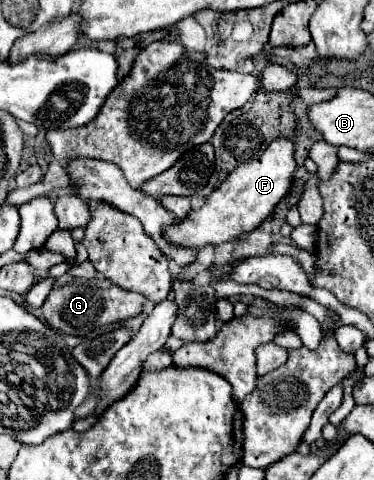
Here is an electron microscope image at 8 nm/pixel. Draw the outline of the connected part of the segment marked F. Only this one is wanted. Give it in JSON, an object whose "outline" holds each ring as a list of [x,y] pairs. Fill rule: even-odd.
{"outline":[[[278,138],[268,144],[260,158],[236,166],[226,180],[208,196],[200,210],[192,210],[184,220],[164,230],[164,238],[176,246],[202,248],[206,244],[222,244],[234,240],[242,232],[256,230],[274,210],[274,206],[288,194],[296,170],[296,144],[290,138]]]}

